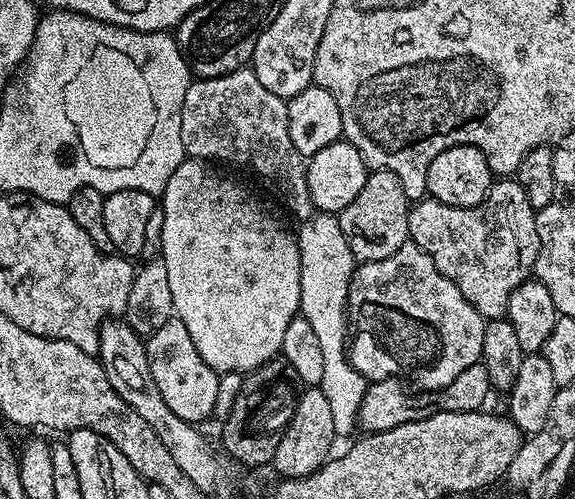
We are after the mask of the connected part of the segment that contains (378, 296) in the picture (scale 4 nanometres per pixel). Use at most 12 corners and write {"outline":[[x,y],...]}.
{"outline":[[410,241],[354,270],[349,363],[441,393],[486,322]]}

